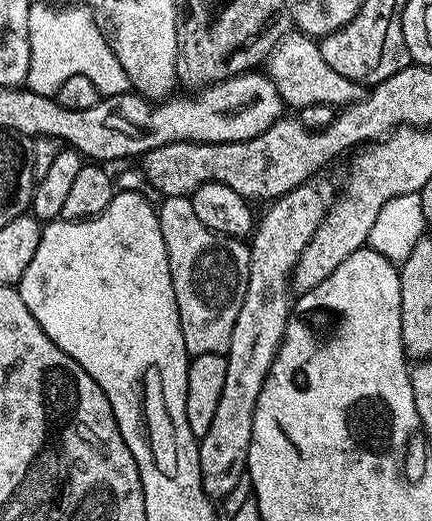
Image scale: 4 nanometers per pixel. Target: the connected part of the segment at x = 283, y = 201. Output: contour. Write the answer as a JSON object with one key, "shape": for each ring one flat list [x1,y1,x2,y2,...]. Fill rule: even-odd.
{"shape":[[306,182,293,189,274,204,275,207,263,219,263,224,254,228,249,239,249,264,251,268,245,275,245,294,243,296,243,309,235,322,231,334,231,344,225,353,227,371,222,372,223,393,221,405,217,405,217,417,213,419,213,429,199,443,199,464,201,465,201,481,212,501,222,501,227,495,233,493,237,483,248,474,248,455,250,453,251,438,253,437,253,423,255,410,267,383,267,376,279,355,279,346,287,336,287,325,293,318,293,276,295,266,298,265,304,249,311,243,312,237,320,231,325,218,325,202,314,187,314,182]]}

